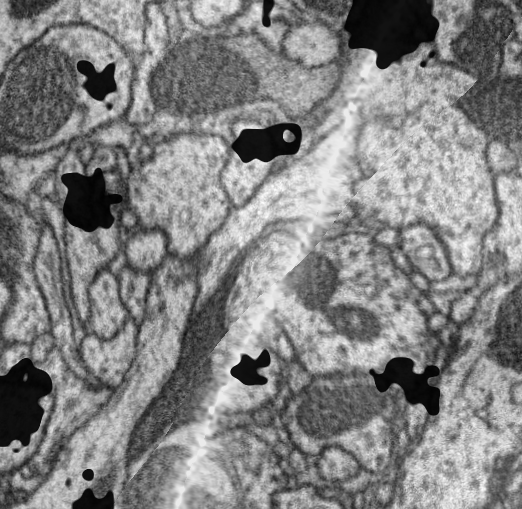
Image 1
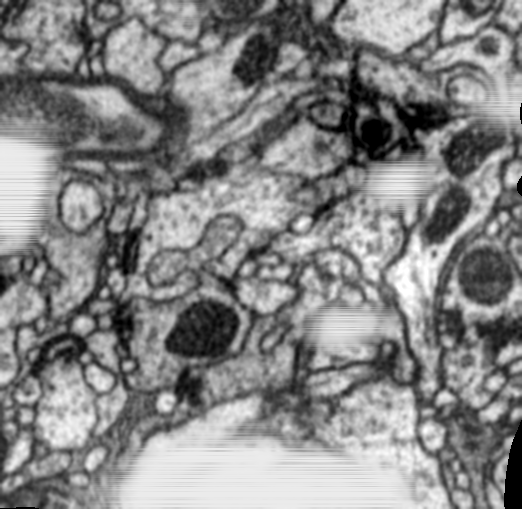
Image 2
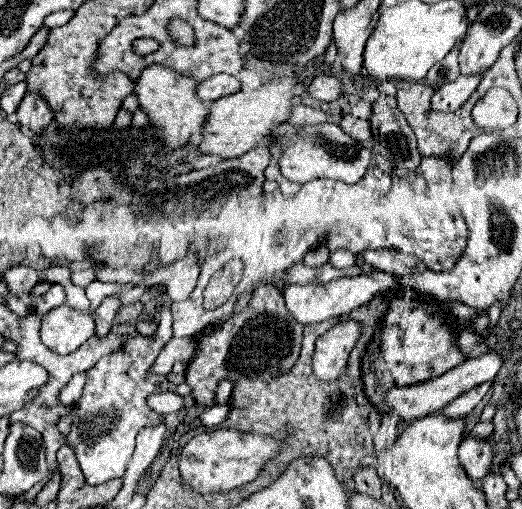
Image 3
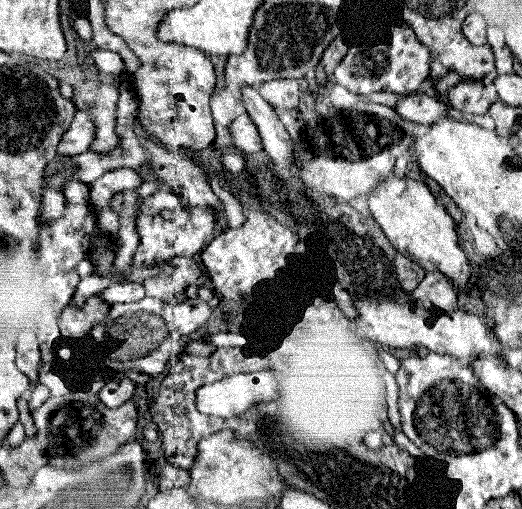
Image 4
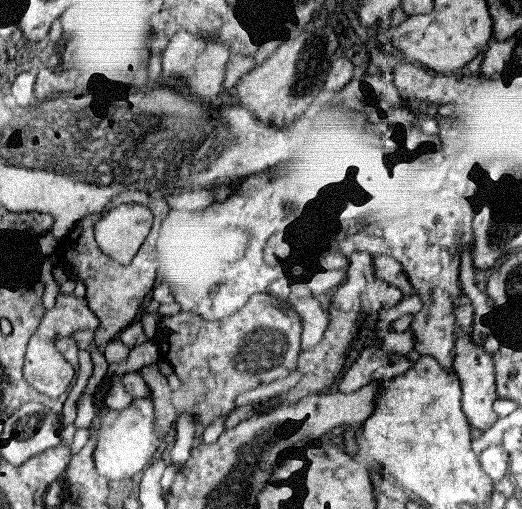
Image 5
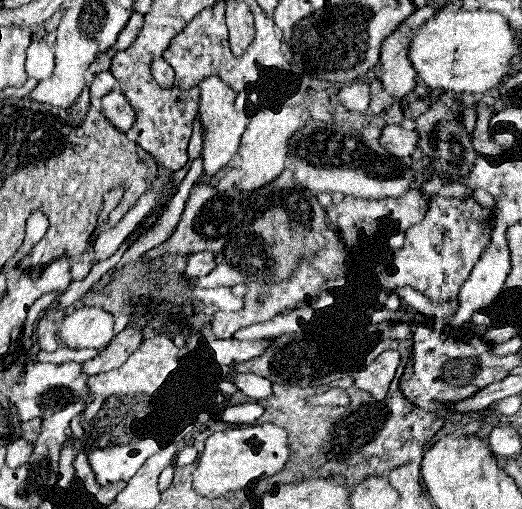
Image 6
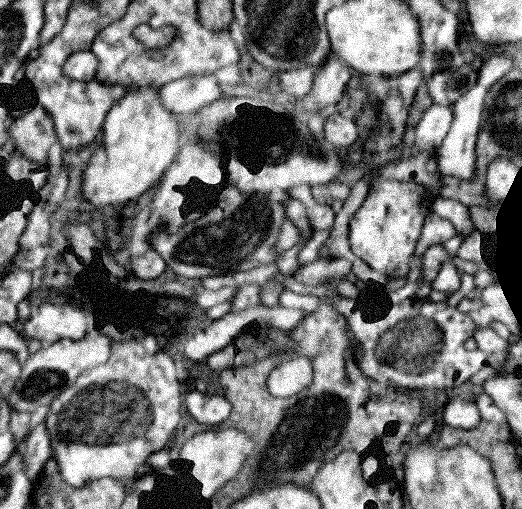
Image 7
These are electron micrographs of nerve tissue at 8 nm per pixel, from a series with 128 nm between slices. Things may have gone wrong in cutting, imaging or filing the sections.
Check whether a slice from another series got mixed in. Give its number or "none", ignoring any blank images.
1

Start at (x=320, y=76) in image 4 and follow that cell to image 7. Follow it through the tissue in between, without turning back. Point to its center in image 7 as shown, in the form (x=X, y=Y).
(x=216, y=8)

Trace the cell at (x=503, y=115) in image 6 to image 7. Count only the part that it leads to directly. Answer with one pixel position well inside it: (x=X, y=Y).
(x=433, y=127)

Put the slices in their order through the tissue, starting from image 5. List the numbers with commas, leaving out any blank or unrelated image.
5, 2, 3, 6, 7, 4

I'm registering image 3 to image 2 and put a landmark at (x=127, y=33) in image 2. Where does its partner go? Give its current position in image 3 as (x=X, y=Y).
(x=173, y=63)

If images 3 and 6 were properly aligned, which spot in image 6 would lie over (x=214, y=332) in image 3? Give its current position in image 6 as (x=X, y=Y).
(x=255, y=340)

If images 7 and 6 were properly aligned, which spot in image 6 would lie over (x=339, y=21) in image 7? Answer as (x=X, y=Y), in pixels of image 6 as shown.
(x=396, y=38)

